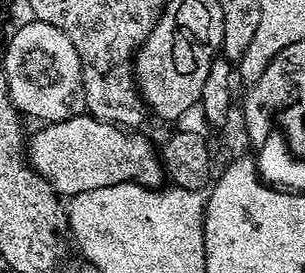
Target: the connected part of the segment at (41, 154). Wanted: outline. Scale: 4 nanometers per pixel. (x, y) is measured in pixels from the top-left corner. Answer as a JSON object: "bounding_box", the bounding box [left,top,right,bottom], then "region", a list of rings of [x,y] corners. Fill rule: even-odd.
{"bounding_box":[27,113,163,197],"region":[[[88,113],[38,127],[41,128],[27,139],[28,162],[32,170],[62,197],[72,197],[87,189],[105,187],[114,182],[113,167],[122,171],[126,180],[143,185],[157,185],[161,177],[163,179],[163,164],[158,152],[143,136],[137,135],[141,133],[123,133],[117,124],[94,119]]]}

